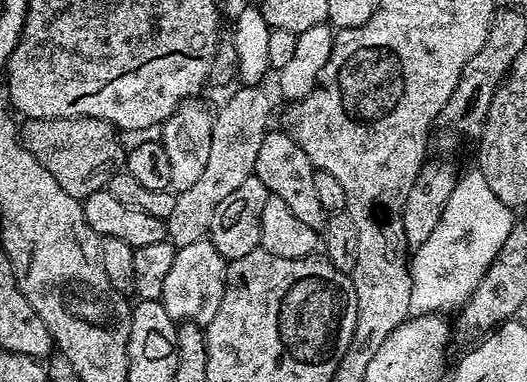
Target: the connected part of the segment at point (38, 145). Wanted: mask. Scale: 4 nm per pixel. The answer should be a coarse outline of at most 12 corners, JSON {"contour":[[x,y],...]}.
{"contour":[[98,117],[29,119],[20,144],[70,193],[103,191],[126,163]]}

